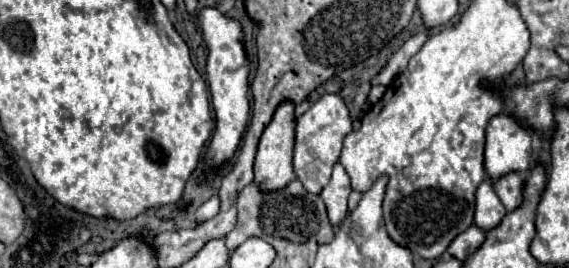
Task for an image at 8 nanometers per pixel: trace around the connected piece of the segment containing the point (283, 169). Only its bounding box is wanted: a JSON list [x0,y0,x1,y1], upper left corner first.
[255,101,295,189]

